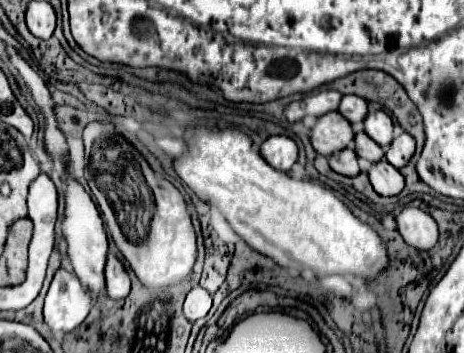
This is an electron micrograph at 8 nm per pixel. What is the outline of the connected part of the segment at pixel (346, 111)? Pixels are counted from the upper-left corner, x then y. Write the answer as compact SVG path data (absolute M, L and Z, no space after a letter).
M343 96L341 100L341 106L339 106L339 112L351 122L363 122L367 112L369 112L369 106L367 106L367 100L359 98L359 96Z

